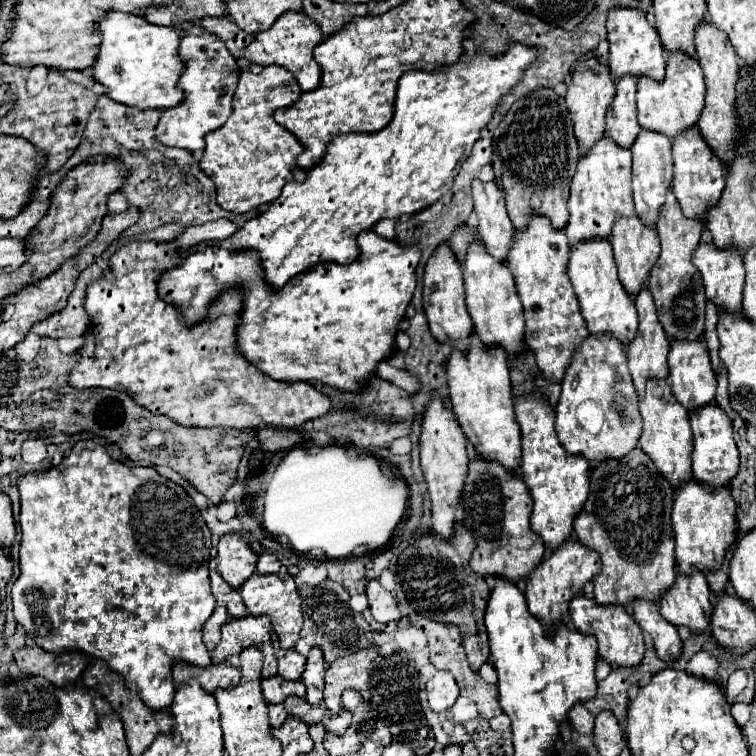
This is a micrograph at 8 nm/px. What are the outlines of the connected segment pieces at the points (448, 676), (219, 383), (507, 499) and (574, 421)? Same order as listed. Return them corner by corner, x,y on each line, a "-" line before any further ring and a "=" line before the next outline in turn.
441,670
427,682
427,700
433,712
449,710
455,704
457,696
459,696
459,688
451,672
=
129,242
127,246
123,246
117,254
113,254
111,258
111,276
115,278
115,282
111,282
109,276
103,276
101,280
95,280
89,284
87,288
87,300
85,300
85,310
89,312
91,320
93,320
93,330
91,334
95,336
89,336
89,340
81,346
81,360
77,362
77,366
73,368
73,372
69,374
69,384
75,386
75,388
113,388
113,390
121,390
121,392
127,392
137,404
143,404
147,410
151,410
153,414
163,414
163,416
169,416
171,420
183,424
183,426
199,426
199,428
239,428
239,430
255,430
255,428
261,428
263,424
265,426
271,426
271,428
281,428
281,430
291,430
291,428
301,428
305,422
313,420
313,418
319,418
319,416
325,416
329,410
331,410
331,400
327,398
327,394
321,394
317,392
309,382
279,382
279,380
273,380
265,374
261,374
259,370
255,370
247,360
241,358
241,354
237,352
237,346
235,346
235,328
237,328
237,320
239,320
239,308
241,308
241,296
237,290
229,290
225,292
217,302
215,306
211,308
211,314
199,322
197,326
189,326
185,324
185,320
181,318
181,314
175,310
175,306
163,302
159,296
157,296
157,280
161,276
163,270
167,268
173,268
181,262
181,258
187,254
187,250
183,254
177,254
177,250
173,246
169,246
167,242
165,244
157,244
157,242
=
471,450
467,480
459,506
463,508
463,512
467,512
463,514
463,526
475,536
477,542
477,548
471,554
471,568
477,574
505,576
511,582
519,582
531,572
531,568
541,562
545,544
529,524
529,516
533,510
533,498
529,494
531,492
519,474
=
611,334
587,336
573,352
573,360
565,370
561,380
561,396
555,406
555,430
569,454
583,454
589,460
589,466
597,466
599,460
623,458
639,444
641,434
641,416
637,408
637,390
633,386
631,374
627,370
627,356
623,344

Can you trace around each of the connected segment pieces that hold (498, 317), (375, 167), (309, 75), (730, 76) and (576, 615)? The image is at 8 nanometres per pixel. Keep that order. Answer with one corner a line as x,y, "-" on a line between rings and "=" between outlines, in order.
471,242
467,248
467,256
463,262
463,276
465,276
465,292
467,292
467,310
475,324
475,332
483,340
483,344
499,344
509,354
519,354
525,350
523,334
525,334
525,320
521,300
515,288
515,280
507,262
493,260
489,256
483,242
=
513,42
509,44
509,48
503,52
503,54
497,54
497,56
489,56
487,52
477,52
471,60
467,62
455,62
455,64
449,64
449,66
437,66
433,70
409,70
405,72
405,76
399,78
399,84
397,84
397,96
395,96
395,112
393,112
393,118
391,122
379,130
379,132
373,132
373,134
347,134
347,136
337,136
335,140
331,140
331,144
327,144
327,152
323,156
323,160
319,164
315,164
313,168
307,170
307,178
305,182
289,182
281,196
277,200
271,202
271,206
257,218
253,220
247,220
243,228
239,228
233,236
221,240
219,244
223,244
223,248
231,248
231,250
241,250
241,248
255,248
263,260
263,270
265,270
265,280
275,286
275,288
281,288
289,278
293,278
295,274
299,272
305,272
307,268
319,264
319,262
337,262
337,264
349,264
351,260
357,258
359,250
357,250
357,242
355,242
355,236
363,230
369,230
375,222
379,222
379,218
393,218
397,220
399,216
405,216
405,214
415,214
419,210
425,210
429,208
431,204
435,204
445,192
449,192
451,184
453,184
453,176
457,174
461,162
469,156
471,152
471,146
475,144
475,140
479,138
481,130
491,122
491,116
495,114
501,98
521,80
523,72
531,66
531,62
537,58
539,54
539,48
535,46
527,46
527,44
519,44
519,42
=
285,12
279,20
275,20
275,24
269,30
263,30
259,34
255,34
253,42
243,50
243,56
259,66
283,66
287,68
295,80
299,82
301,90
313,90
319,86
321,80
321,68
319,64
313,60
313,48
323,40
323,34
319,30
319,26
303,16
303,12
=
703,20
703,24
699,24
699,28
695,30
695,52
697,52
697,60
703,68
705,74
705,84
707,84
707,94
705,94
705,106
703,112
699,116
699,130
703,134
703,138
707,140
707,144
711,144
713,152
723,160
723,162
731,162
735,152
733,152
733,144
737,140
737,118
735,118
735,84
737,84
737,72
739,72
739,58
735,54
735,50
731,48
731,42
727,40
725,32
719,32
719,28
715,28
715,24
711,24
709,20
=
579,592
579,596
575,596
575,600
571,600
571,604
569,604
569,614
571,614
571,622
575,624
575,628
579,632
593,634
597,638
599,654
609,664
613,664
613,666
637,666
641,662
643,652
645,652
643,632
641,632
639,624
635,622
635,618
623,606
615,606
615,604
601,606
593,598

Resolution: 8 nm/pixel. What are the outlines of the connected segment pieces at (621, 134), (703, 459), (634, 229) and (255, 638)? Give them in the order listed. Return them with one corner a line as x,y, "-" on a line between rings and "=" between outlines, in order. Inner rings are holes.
621,76
617,80
617,92
613,96
611,108
607,110
607,120
605,120
607,136
613,138
623,148
629,148
641,130
637,122
635,92
637,92
637,78
=
707,404
701,410
689,412
691,430
693,430
693,476
705,484
715,486
727,486
731,482
731,476
737,474
739,468
739,452
733,438
733,424
729,416
719,408
719,404
=
619,216
619,220
615,220
613,230
611,230
611,244
613,244
613,252
615,252
615,262
619,268
619,280
625,286
625,290
633,296
635,292
639,292
639,288
647,282
647,276
651,272
651,266
655,264
657,256
659,256
659,238
655,228
647,228
647,224
643,224
643,220
639,220
639,216
=
245,616
245,618
229,618
221,628
221,642
211,652
211,660
215,666
231,664
237,666
239,652
249,644
257,644
263,654
263,672
261,678
277,676
277,660
271,644
271,622
267,616

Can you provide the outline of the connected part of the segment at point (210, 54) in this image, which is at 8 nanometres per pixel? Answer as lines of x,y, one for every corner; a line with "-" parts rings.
193,22
181,26
179,56
183,60
183,72
179,76
177,86
183,90
185,100
175,108
161,110
159,124
155,126
155,138
165,146
203,150
205,148
203,136
211,130
221,128
231,116
231,100
241,70
237,66
237,60
227,50
225,42
221,42
221,38
207,32
205,28
199,28
193,34
193,28
195,28

